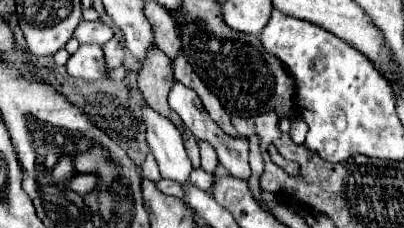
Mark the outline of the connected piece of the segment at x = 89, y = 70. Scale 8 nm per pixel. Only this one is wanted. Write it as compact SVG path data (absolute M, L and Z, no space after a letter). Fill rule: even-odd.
M80 45L78 51L68 59L66 69L72 77L96 81L104 77L106 65L104 65L104 53L100 45Z

